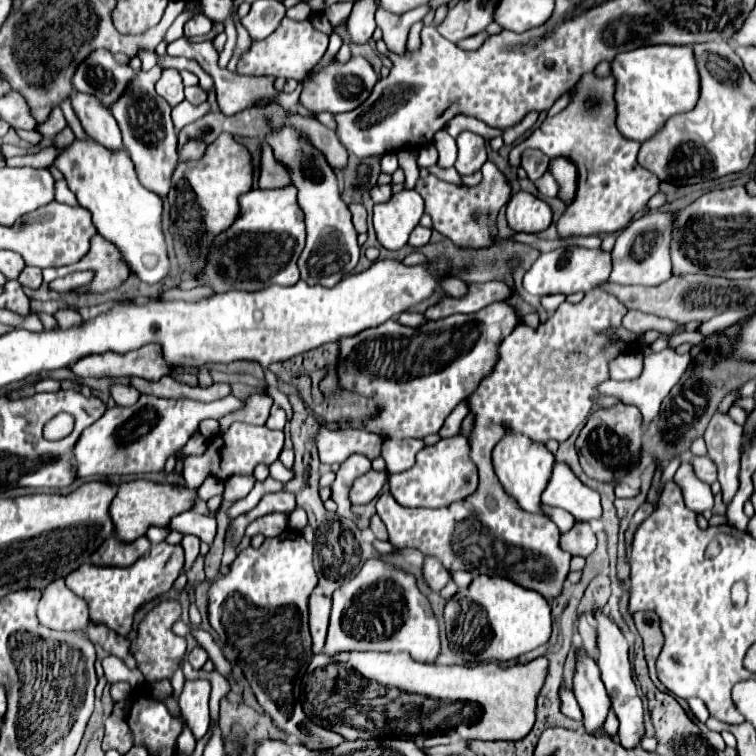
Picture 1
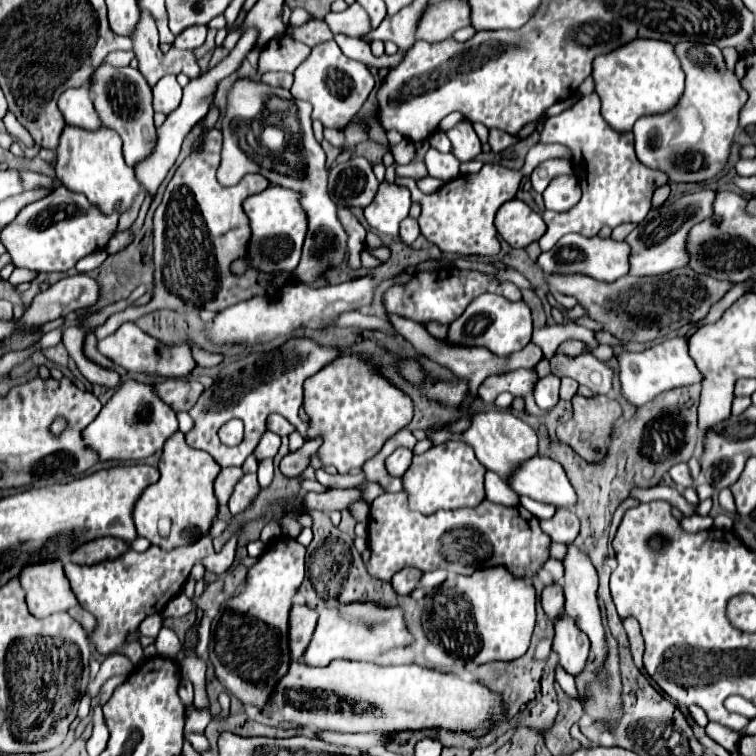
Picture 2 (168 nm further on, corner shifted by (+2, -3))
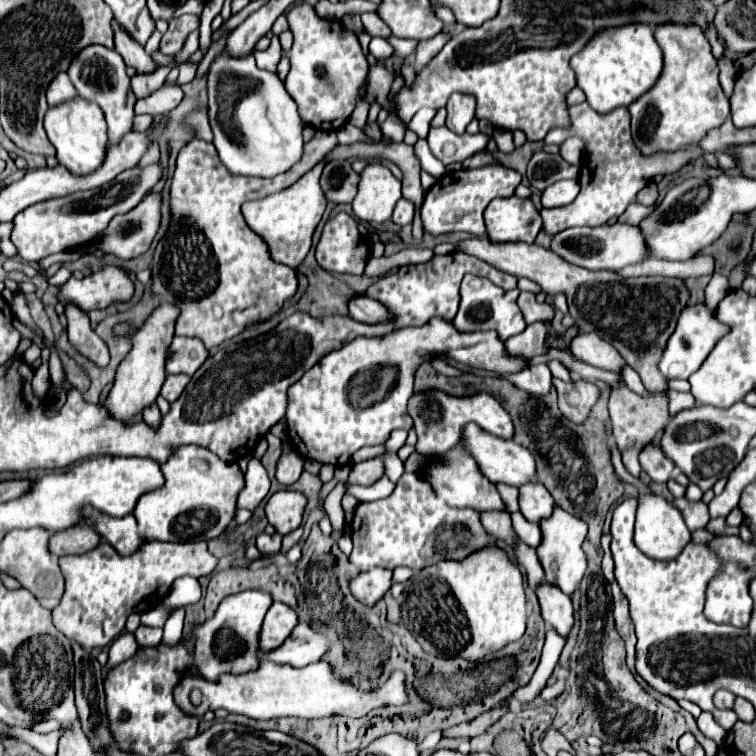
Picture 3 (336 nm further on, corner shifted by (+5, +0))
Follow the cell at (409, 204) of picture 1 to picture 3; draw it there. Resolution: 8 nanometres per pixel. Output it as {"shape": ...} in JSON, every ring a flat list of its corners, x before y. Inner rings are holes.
{"shape":[[378,162,368,164,360,176,360,188,352,202,354,214,366,222,388,222,402,198,400,180,396,180,394,174]]}

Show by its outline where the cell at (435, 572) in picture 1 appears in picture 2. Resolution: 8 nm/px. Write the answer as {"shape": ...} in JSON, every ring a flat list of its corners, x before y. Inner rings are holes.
{"shape":[[407,567,407,569,401,569,401,571,397,571,397,573,393,575,391,587,393,587,393,591,399,593,399,595,409,595,409,593,417,587,419,577,421,577,421,571,415,571,413,567,411,567,411,569,409,569,409,567]]}

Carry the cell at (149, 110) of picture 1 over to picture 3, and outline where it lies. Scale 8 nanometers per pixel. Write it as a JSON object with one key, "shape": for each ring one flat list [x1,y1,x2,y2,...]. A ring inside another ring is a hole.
{"shape":[[88,46,72,60,68,68,68,76,72,84,76,86,80,98,96,102,102,108,106,122,108,122,108,138,112,140,112,144,120,144,120,140,128,132,132,132,132,124,136,116,134,114,136,96,130,88,130,76,126,72,126,64,118,56,118,52,104,48,104,46]]}

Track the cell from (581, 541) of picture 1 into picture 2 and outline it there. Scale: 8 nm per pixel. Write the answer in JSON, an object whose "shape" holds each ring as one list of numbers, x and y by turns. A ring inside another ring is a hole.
{"shape":[[557,507,555,515,551,519,539,519,541,529,557,543,571,543,579,535,579,519,571,509]]}

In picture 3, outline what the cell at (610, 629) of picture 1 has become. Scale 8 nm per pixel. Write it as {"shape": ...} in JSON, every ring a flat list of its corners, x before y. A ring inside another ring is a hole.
{"shape":[[556,506,554,514,548,520,540,522,540,528,542,528,542,544,538,546,536,552,540,562,544,562,542,568,546,572,546,582,556,584,556,588,572,596,576,588,580,588,580,580,584,578,586,572,586,556,582,550,582,542,588,534,588,524]]}

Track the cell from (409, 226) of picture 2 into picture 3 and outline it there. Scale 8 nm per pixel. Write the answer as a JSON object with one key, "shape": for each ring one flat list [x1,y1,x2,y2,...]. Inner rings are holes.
{"shape":[[402,198,396,204,396,210,392,214,392,222,398,226,406,226,406,224,412,224,412,220,414,220,414,206,412,206,412,202]]}

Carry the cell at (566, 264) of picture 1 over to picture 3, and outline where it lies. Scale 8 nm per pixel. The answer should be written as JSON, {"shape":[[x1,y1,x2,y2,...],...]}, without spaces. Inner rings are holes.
{"shape":[[604,224,598,228,568,228,552,238,550,250,562,256,566,262,588,270,618,270,628,264,642,262,646,256,646,244,640,228,628,224]]}

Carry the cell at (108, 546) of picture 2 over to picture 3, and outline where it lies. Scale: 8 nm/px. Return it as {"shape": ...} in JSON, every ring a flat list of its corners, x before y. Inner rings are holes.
{"shape":[[68,528,50,536,50,552,54,556,84,554,96,548,102,536,94,528]]}

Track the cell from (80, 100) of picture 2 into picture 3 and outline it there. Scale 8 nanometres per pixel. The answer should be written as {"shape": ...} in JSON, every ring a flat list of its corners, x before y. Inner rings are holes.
{"shape":[[58,74,52,80,52,84,48,86,46,96,48,96,48,106,60,106,68,100,78,98,78,92,76,92,76,88,72,88,72,82,68,80,66,74]]}

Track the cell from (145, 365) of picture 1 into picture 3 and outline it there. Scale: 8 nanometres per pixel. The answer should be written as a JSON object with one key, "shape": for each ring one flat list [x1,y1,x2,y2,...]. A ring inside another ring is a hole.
{"shape":[[174,336,174,348,172,344,168,348,170,358,166,360,167,374,188,374,192,376,208,358,208,350,198,338,180,338]]}

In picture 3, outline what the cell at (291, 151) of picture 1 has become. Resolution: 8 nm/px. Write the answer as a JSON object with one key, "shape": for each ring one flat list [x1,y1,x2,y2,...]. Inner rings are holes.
{"shape":[[252,54,246,58,216,56,208,74,208,118,214,132,212,144,232,176,274,178,302,158,304,124,296,102,274,72,256,66]]}

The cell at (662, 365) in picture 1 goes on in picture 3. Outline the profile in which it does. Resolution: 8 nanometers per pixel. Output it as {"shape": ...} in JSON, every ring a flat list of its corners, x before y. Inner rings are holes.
{"shape":[[704,304,684,308,684,312,680,314,680,320,678,320,678,326,676,326,674,334,668,338,668,344,666,344,664,352,662,352,662,358,658,362,658,370,666,378,690,378,690,374,694,374,702,366,702,362,706,360,706,356,710,354,714,344,726,332,728,332,728,328,724,328,724,324,720,324,714,318,714,314,710,314,706,310]]}

